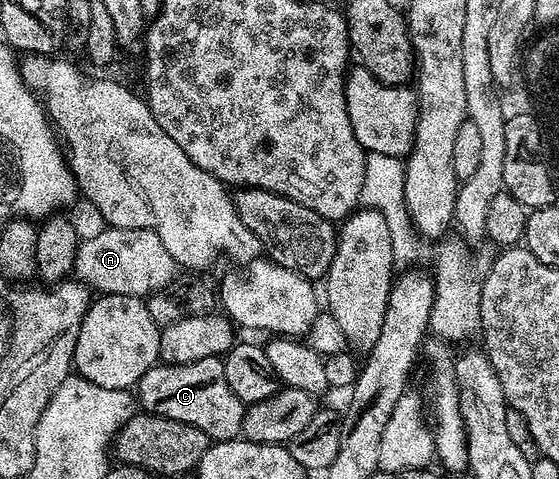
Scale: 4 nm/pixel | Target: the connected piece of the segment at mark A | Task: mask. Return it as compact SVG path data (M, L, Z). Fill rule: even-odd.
M101 227L94 237L89 237L80 242L75 255L73 273L76 280L88 285L90 290L104 295L114 293L115 295L131 295L132 297L148 298L150 293L164 291L170 283L178 276L179 266L173 256L159 243L159 235L154 229L115 229L112 227Z

